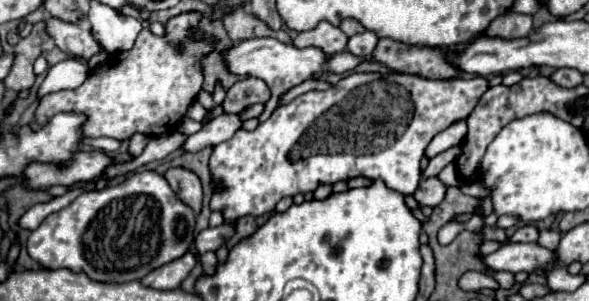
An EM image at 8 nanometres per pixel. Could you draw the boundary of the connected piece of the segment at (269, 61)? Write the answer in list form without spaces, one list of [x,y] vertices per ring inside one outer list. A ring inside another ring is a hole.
[[[252,38],[252,40],[244,40],[238,42],[234,48],[224,52],[226,56],[226,66],[230,68],[230,72],[240,74],[240,76],[256,76],[260,80],[264,80],[270,86],[271,97],[265,104],[264,112],[258,117],[259,122],[266,121],[277,108],[278,98],[290,90],[292,86],[302,84],[304,80],[310,78],[318,78],[320,74],[344,74],[354,70],[358,64],[362,64],[366,58],[354,56],[348,50],[326,56],[320,48],[296,48],[292,44],[282,44],[276,38]]]

